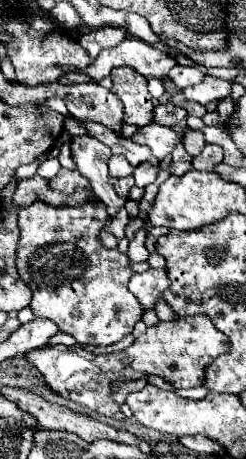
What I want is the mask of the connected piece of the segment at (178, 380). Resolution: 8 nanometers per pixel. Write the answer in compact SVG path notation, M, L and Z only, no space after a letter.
M187 316L177 322L161 322L157 328L147 328L145 334L135 338L135 342L121 352L95 356L91 352L83 352L83 348L57 344L31 350L25 356L35 368L39 368L53 392L103 416L123 420L123 412L119 412L119 406L111 398L111 380L121 376L141 378L145 374L155 374L167 378L175 388L195 388L205 380L207 366L227 350L227 338L213 326L211 320L207 320L207 316Z

